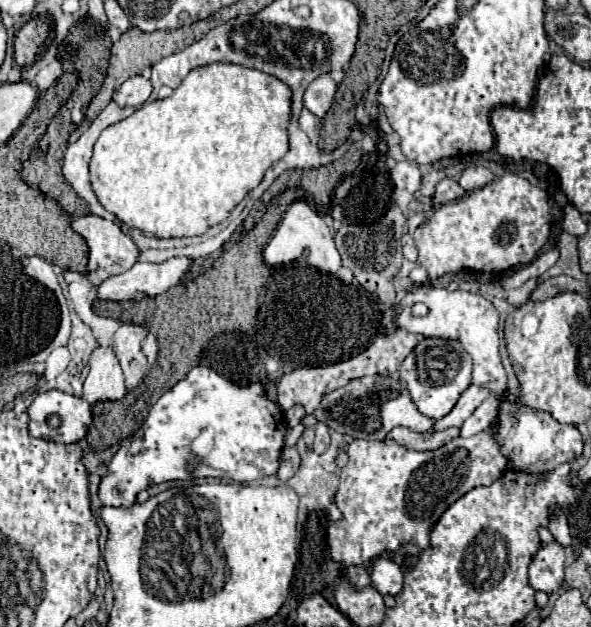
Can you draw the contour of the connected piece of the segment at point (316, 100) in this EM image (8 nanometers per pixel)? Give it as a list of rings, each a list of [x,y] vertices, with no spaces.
[[[326,73],[322,77],[318,77],[316,81],[312,81],[304,93],[304,107],[310,109],[316,117],[324,117],[328,113],[328,109],[332,107],[334,101],[334,93],[336,93],[336,83],[334,79]]]

